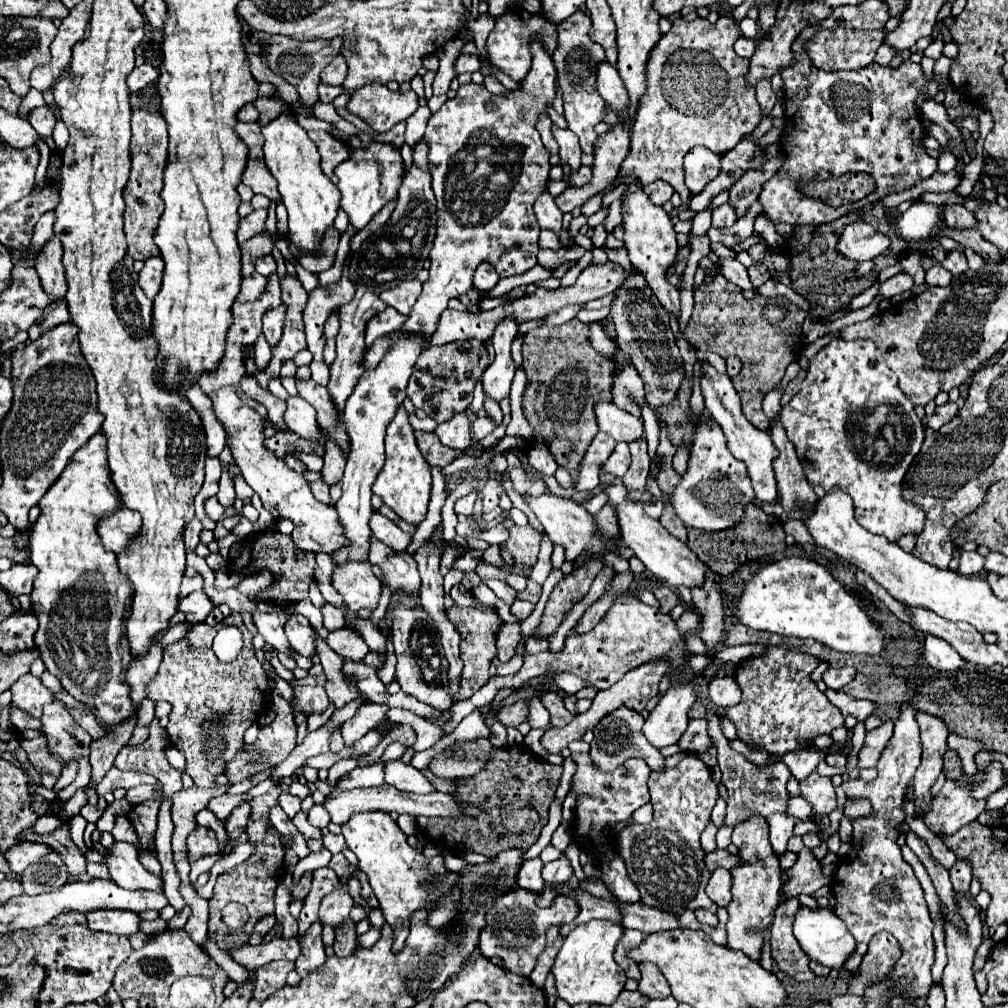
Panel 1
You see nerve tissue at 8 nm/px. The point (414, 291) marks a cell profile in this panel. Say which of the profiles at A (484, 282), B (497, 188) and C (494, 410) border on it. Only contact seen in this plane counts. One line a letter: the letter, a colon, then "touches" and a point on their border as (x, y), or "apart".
A: apart
B: touches (417, 299)
C: apart

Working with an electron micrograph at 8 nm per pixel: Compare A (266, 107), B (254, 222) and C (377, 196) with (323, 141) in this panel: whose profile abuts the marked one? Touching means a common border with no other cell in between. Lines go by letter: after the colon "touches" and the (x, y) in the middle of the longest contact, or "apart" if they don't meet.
A: apart
B: apart
C: touches (338, 164)

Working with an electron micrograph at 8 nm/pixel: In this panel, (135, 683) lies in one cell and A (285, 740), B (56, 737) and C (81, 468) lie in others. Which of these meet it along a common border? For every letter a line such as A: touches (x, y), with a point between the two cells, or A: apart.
A: apart
B: apart
C: touches (129, 686)

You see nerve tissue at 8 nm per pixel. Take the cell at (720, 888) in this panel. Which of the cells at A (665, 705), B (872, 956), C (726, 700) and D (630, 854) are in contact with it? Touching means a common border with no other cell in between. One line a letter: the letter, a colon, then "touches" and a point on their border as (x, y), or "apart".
A: apart
B: apart
C: apart
D: touches (707, 894)

